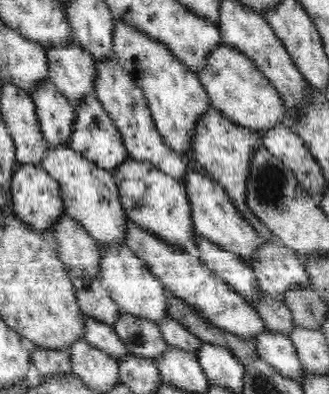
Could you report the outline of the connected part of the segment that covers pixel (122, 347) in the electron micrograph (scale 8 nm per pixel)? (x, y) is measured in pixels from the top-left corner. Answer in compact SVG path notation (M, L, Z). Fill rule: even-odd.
M90 316L86 317L84 339L104 353L115 357L117 361L122 361L122 357L130 355L128 346L122 342L113 326L106 325L103 321Z

